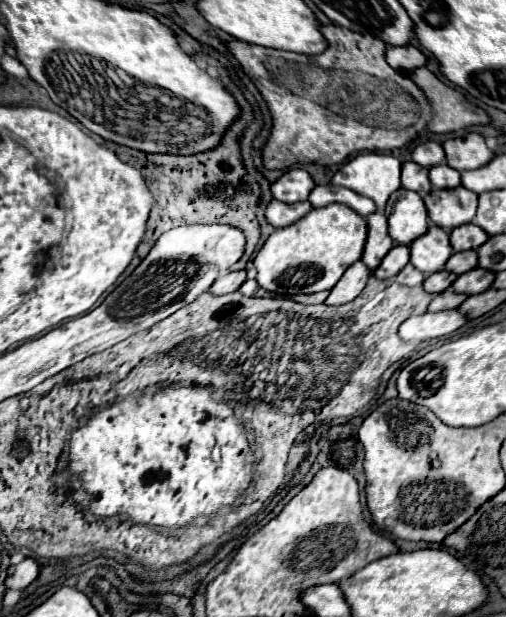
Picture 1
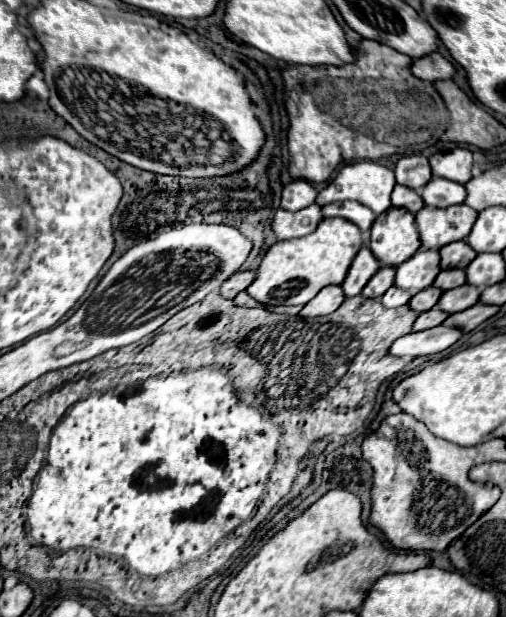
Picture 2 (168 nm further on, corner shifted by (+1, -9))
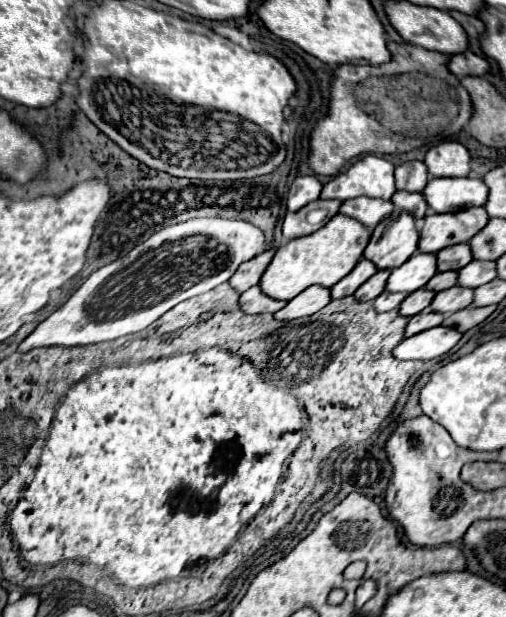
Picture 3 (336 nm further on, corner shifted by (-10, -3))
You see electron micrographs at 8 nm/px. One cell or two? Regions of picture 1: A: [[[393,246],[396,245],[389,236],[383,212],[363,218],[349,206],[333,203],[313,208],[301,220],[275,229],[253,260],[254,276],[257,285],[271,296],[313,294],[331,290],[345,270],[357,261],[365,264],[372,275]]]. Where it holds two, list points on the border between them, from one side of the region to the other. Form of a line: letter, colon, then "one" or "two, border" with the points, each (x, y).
A: two, border (366, 218), (366, 239), (362, 247), (360, 260)

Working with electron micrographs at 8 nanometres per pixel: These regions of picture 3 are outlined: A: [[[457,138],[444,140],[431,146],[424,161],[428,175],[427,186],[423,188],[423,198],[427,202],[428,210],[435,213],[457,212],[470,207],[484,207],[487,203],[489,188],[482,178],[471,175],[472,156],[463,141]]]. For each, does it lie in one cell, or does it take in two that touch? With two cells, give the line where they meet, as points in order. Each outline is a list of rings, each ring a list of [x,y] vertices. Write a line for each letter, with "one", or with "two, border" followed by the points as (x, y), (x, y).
A: two, border (470, 175), (450, 177), (430, 178)

